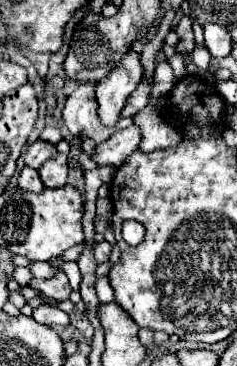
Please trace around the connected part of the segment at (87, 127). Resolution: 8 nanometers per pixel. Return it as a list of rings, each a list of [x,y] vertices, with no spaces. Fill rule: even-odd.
[[[93,82],[77,86],[77,90],[67,98],[63,108],[63,120],[69,132],[83,140],[83,150],[87,154],[93,154],[95,146],[105,142],[115,132],[113,128],[105,128],[97,118],[97,100]]]

